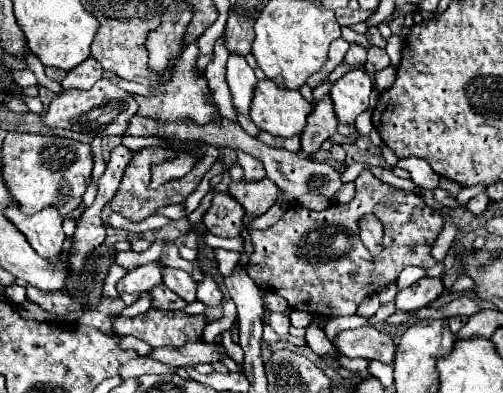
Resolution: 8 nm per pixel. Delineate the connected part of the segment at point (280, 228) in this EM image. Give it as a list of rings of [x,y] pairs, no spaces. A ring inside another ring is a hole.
[[[362,171],[362,173],[356,177],[356,197],[354,197],[350,203],[346,203],[346,205],[334,203],[332,207],[328,207],[328,209],[324,209],[324,211],[312,211],[312,209],[302,207],[302,205],[292,205],[292,207],[286,209],[286,213],[282,215],[282,219],[280,219],[276,225],[272,225],[270,229],[250,231],[250,241],[252,241],[254,251],[252,251],[250,261],[248,261],[248,275],[250,275],[250,279],[252,279],[256,285],[266,283],[266,285],[274,287],[274,291],[276,291],[278,295],[282,295],[282,297],[290,303],[292,309],[308,311],[308,313],[312,313],[312,315],[322,315],[322,317],[354,315],[356,309],[358,309],[358,305],[360,305],[360,301],[362,301],[364,297],[376,293],[378,287],[382,287],[382,285],[386,285],[386,283],[390,283],[390,281],[396,281],[404,267],[408,267],[408,265],[418,265],[418,267],[430,269],[430,267],[436,263],[434,257],[432,257],[432,253],[430,253],[430,251],[432,251],[432,243],[438,239],[438,235],[442,233],[442,229],[444,229],[444,217],[442,217],[440,213],[436,213],[432,207],[428,207],[428,205],[422,201],[422,197],[418,197],[418,195],[414,195],[414,193],[406,193],[406,191],[396,189],[396,187],[392,187],[392,185],[386,185],[386,183],[378,181],[370,171]],[[364,213],[376,213],[376,217],[378,217],[378,219],[382,221],[382,225],[384,225],[384,251],[382,251],[378,257],[372,257],[372,255],[368,253],[368,249],[364,247],[364,243],[360,241],[360,235],[358,235],[358,219],[360,219]]]

